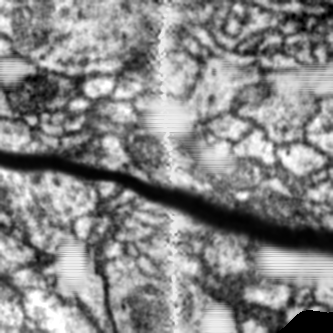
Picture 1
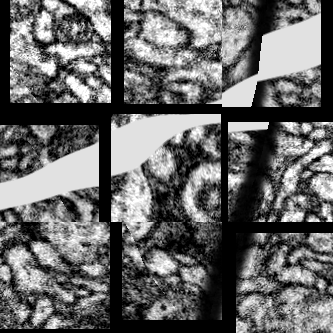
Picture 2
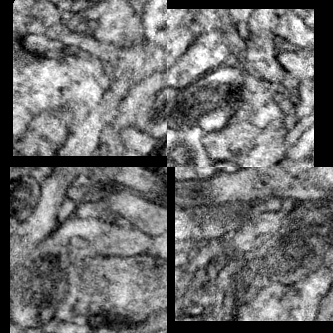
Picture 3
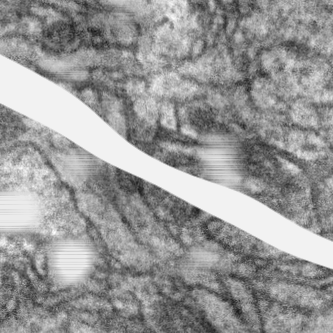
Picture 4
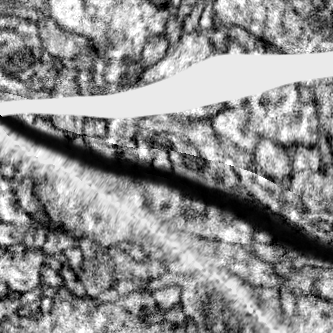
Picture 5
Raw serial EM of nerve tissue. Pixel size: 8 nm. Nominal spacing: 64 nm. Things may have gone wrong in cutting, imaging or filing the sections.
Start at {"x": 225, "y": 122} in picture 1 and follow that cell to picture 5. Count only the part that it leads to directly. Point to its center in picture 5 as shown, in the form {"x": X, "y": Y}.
{"x": 277, "y": 164}

